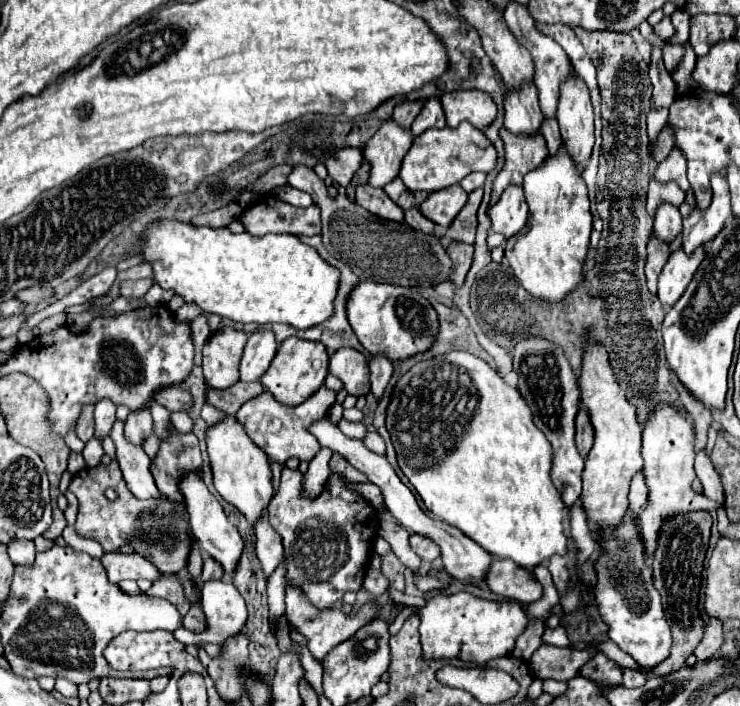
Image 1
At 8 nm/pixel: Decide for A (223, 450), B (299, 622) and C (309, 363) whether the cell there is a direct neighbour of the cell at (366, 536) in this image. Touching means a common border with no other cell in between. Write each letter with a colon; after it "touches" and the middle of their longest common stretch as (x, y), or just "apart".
A: touches (269, 502)
B: touches (307, 598)
C: apart

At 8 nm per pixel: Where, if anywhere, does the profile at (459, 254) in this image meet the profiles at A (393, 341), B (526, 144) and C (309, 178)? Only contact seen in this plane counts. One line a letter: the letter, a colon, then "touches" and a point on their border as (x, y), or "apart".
A: apart
B: apart
C: touches (451, 260)

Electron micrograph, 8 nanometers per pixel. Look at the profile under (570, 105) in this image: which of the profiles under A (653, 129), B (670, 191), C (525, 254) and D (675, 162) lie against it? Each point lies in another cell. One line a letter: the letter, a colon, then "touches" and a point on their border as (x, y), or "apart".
A: apart
B: apart
C: touches (571, 156)
D: apart

